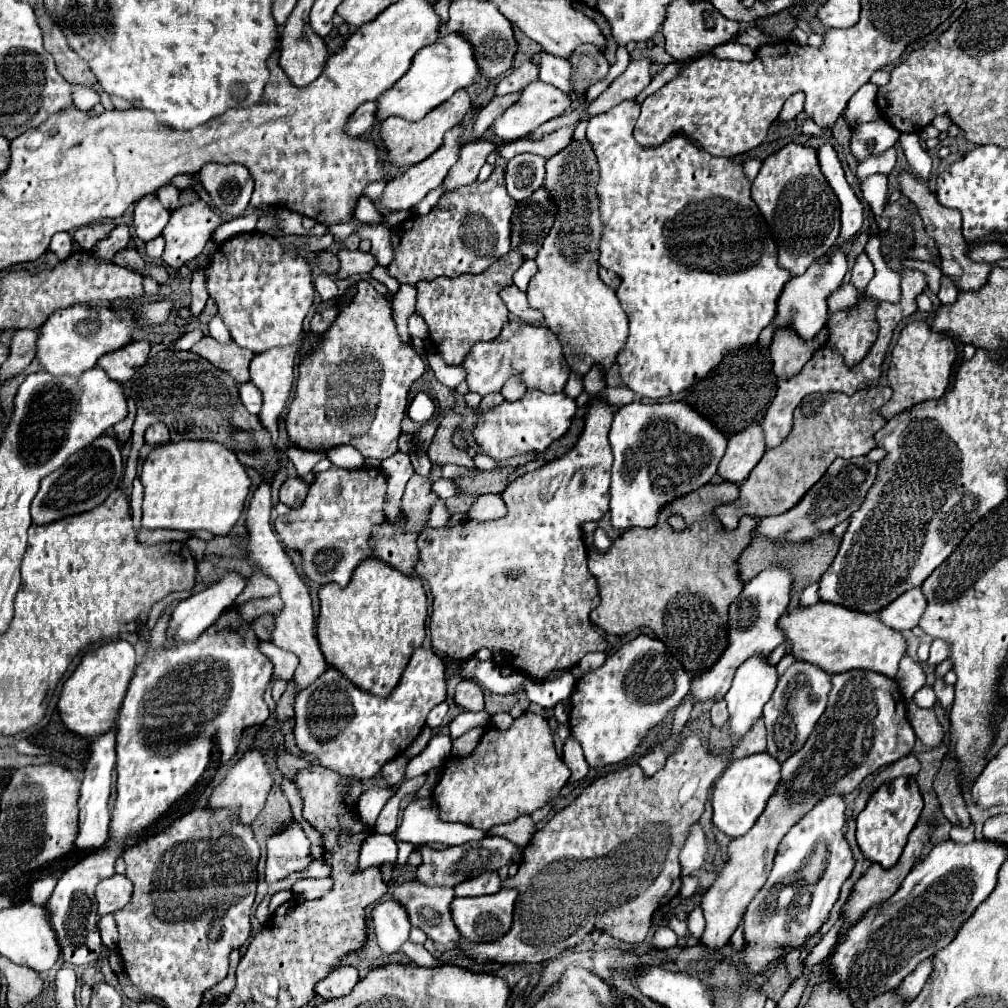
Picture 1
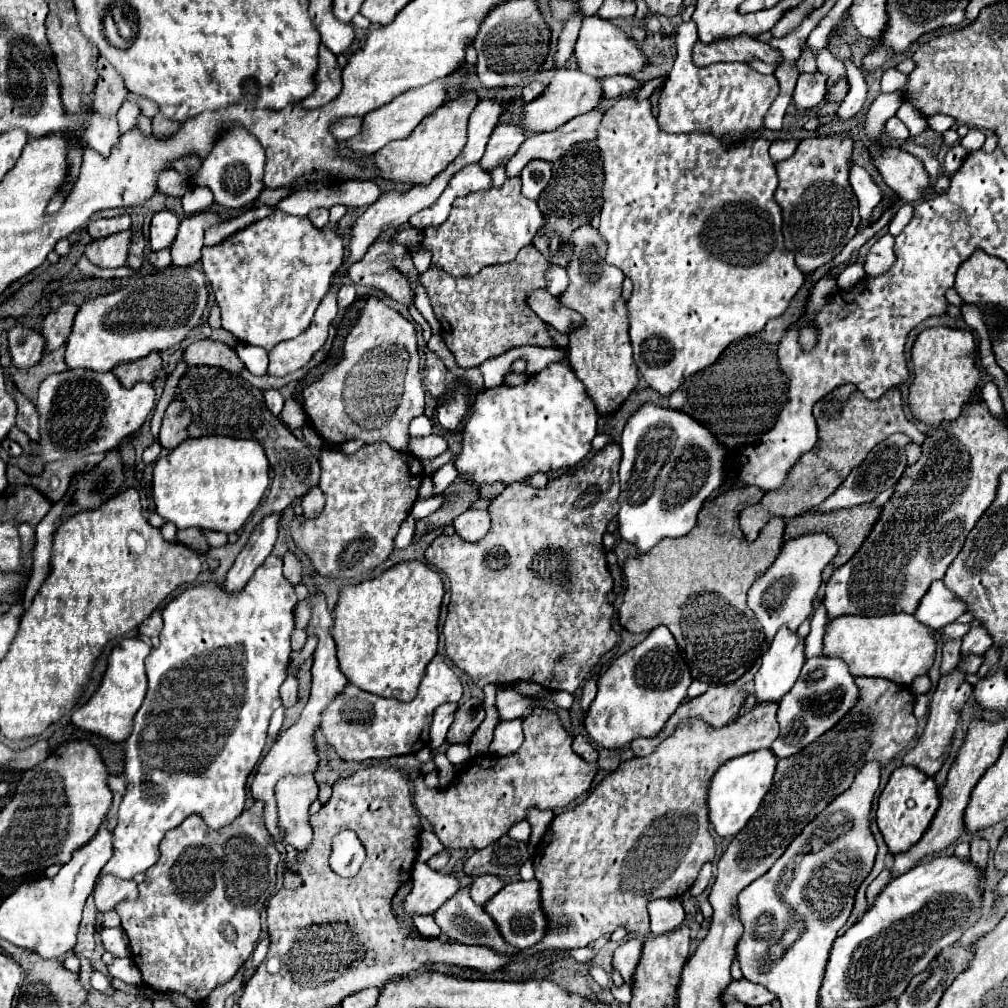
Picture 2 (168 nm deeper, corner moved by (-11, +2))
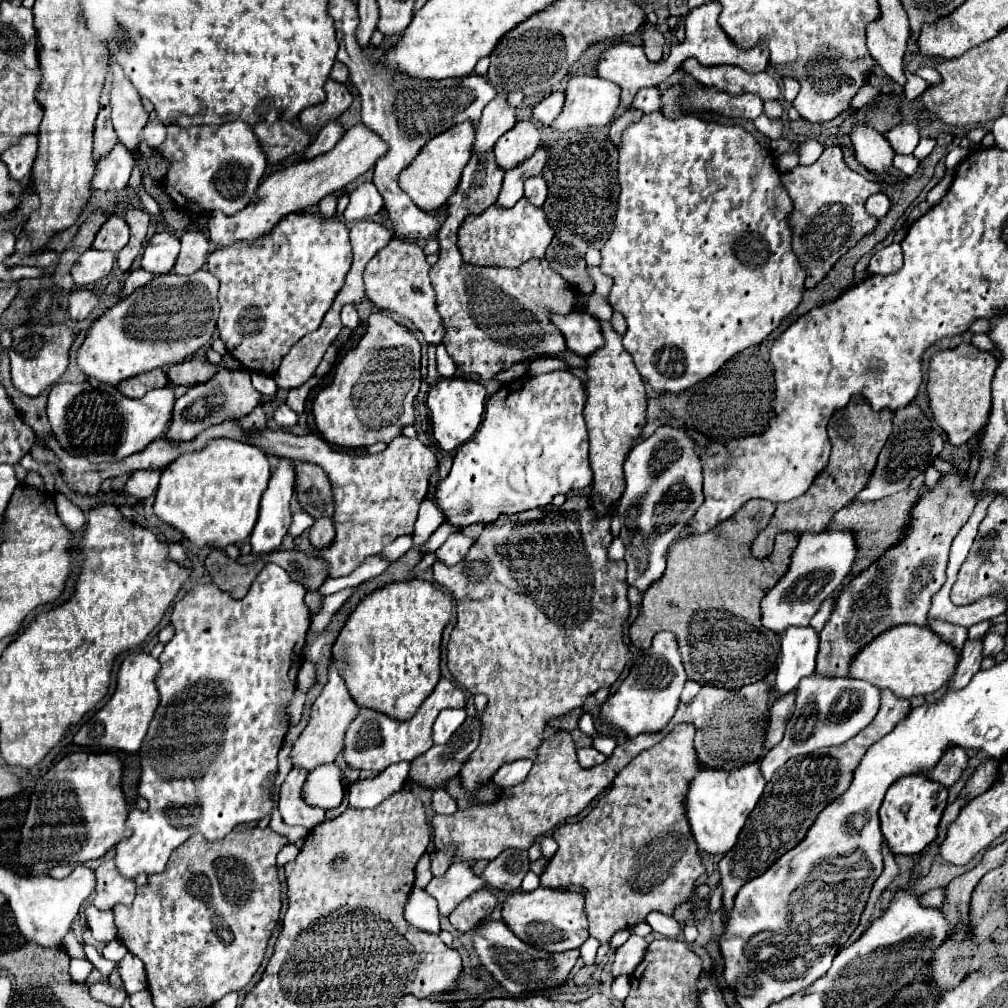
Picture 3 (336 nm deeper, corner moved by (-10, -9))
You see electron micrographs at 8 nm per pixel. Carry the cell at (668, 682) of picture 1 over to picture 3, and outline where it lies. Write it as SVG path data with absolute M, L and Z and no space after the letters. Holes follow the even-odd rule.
M658 632L652 640L652 646L632 664L630 674L618 686L618 690L602 704L600 720L620 728L628 738L638 734L654 734L660 732L668 720L674 716L680 694L686 684L686 672L676 652L676 638L672 632Z

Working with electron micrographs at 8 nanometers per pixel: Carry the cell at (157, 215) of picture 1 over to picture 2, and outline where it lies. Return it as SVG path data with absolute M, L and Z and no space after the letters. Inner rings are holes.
M167 209L153 215L153 221L151 221L151 237L149 237L151 251L161 251L161 249L171 247L175 235L177 235L179 221L181 219L175 213L167 211Z

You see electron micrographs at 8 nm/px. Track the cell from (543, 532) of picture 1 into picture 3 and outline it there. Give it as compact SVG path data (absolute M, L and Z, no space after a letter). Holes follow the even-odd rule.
M570 496L570 498L566 498L566 502L560 508L554 508L554 510L534 508L534 510L518 512L512 516L498 516L498 520L488 522L484 526L482 536L472 544L470 552L466 554L466 558L462 562L458 562L456 566L440 564L440 560L434 562L434 566L432 566L434 580L456 598L456 626L454 626L454 630L450 634L450 642L448 642L448 668L450 668L452 676L456 678L456 682L466 686L466 690L470 694L484 694L488 698L486 712L478 714L478 718L482 720L480 746L470 756L468 764L464 764L464 768L460 770L464 788L476 790L476 786L490 780L492 774L496 772L496 768L500 768L500 764L504 764L504 762L512 762L518 758L534 760L536 748L542 742L542 730L544 730L546 722L554 716L562 716L574 708L580 708L584 704L586 696L594 694L598 688L612 686L618 680L618 676L622 674L626 662L632 658L630 648L622 640L622 624L630 610L630 602L626 598L626 590L628 590L626 568L622 568L616 562L610 562L606 556L606 548L612 542L610 522L612 522L610 512L604 516L598 516L596 512L592 512L592 504L590 504L588 496Z

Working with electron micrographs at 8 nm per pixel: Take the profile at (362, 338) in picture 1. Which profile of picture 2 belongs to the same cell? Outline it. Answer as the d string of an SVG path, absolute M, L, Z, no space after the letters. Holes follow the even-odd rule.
M369 297L367 305L345 339L341 361L327 371L319 381L311 383L303 391L305 413L311 419L315 431L333 445L341 445L347 439L363 439L365 443L373 443L377 439L387 439L387 443L397 451L409 451L409 421L413 417L423 415L425 405L425 389L421 383L421 367L419 367L419 349L417 349L417 331L411 321L407 321L401 313L387 307L379 297Z

